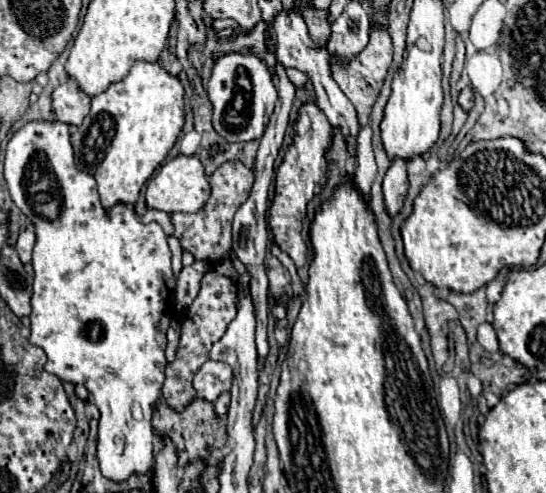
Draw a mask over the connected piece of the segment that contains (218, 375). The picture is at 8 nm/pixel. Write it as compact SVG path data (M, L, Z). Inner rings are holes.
M209 359L195 373L193 387L197 391L197 397L207 399L207 401L213 403L223 391L231 389L231 381L233 381L231 367L223 361L211 361Z

